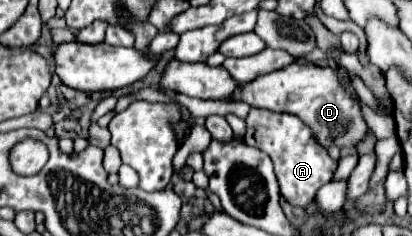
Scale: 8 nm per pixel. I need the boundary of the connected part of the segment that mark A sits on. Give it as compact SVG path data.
M251 107L245 122L244 142L258 146L272 158L274 172L280 182L280 192L290 204L300 208L306 206L312 196L316 196L318 188L332 180L338 162L330 158L326 148L320 148L320 144L312 140L312 132L308 132L308 126L302 120L296 120L296 115Z

